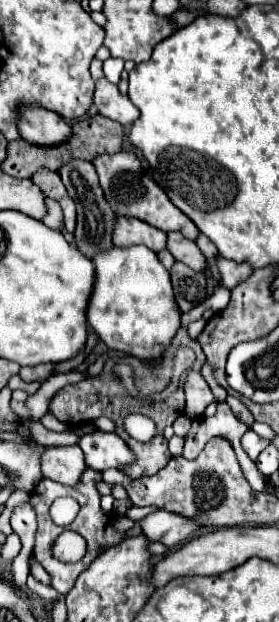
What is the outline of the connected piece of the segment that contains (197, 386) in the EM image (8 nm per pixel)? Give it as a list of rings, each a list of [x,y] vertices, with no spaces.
[[[189,370],[187,374],[187,384],[185,384],[185,396],[187,396],[187,406],[185,406],[185,416],[187,418],[197,418],[203,414],[203,410],[211,404],[217,402],[211,388],[203,380],[199,372]]]

